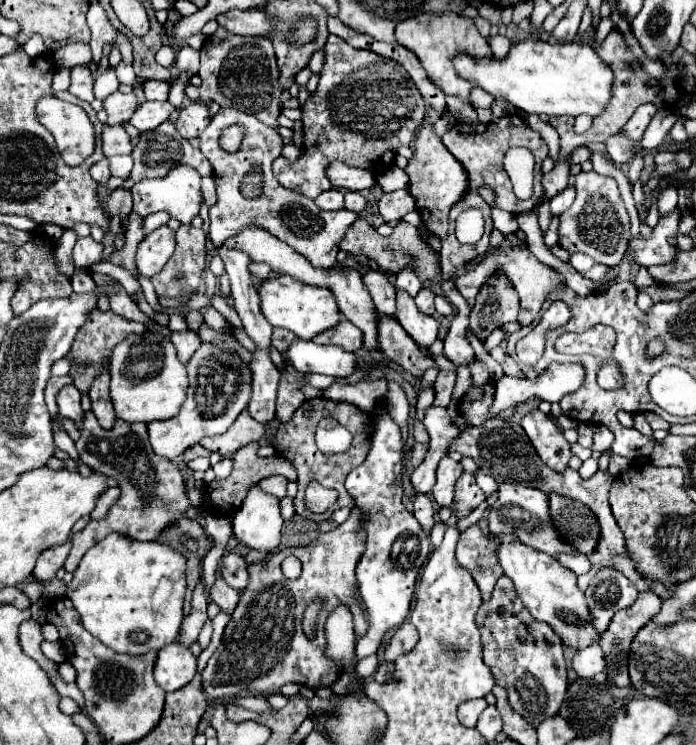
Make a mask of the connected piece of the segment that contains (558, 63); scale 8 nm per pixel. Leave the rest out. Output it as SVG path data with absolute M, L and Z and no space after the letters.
M529 38L525 42L519 42L517 46L511 46L511 52L505 60L497 60L497 58L483 58L477 60L461 54L455 60L455 70L465 78L475 82L479 88L487 90L489 94L493 94L495 98L505 96L515 108L527 112L527 114L547 114L547 116L581 116L587 114L591 118L597 118L599 114L603 114L603 110L607 108L607 102L611 100L611 86L613 86L613 72L611 68L599 58L599 54L589 48L587 44L559 44L559 46L551 46L549 42L537 40L537 38Z

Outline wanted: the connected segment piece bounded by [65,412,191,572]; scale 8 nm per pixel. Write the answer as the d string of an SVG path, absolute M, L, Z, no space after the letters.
M89 412L85 414L85 430L77 442L77 450L89 468L105 472L119 482L121 496L103 520L91 520L81 532L73 534L73 548L65 560L67 572L75 572L85 552L111 532L121 532L135 540L157 540L163 530L185 518L185 512L191 506L185 496L185 478L177 464L151 450L145 424L127 424L117 420L113 430L103 430L93 412Z

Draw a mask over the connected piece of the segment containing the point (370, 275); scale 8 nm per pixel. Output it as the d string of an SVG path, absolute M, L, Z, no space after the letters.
M369 270L363 276L363 284L367 286L367 290L371 292L371 298L379 310L379 314L383 316L391 316L395 318L395 286L389 284L387 276L377 272L377 270Z

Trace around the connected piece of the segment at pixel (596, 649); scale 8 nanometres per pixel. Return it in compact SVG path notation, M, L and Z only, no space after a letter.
M591 644L573 656L573 670L581 678L593 678L597 672L605 670L605 664L607 662L603 658L603 650L599 644Z

